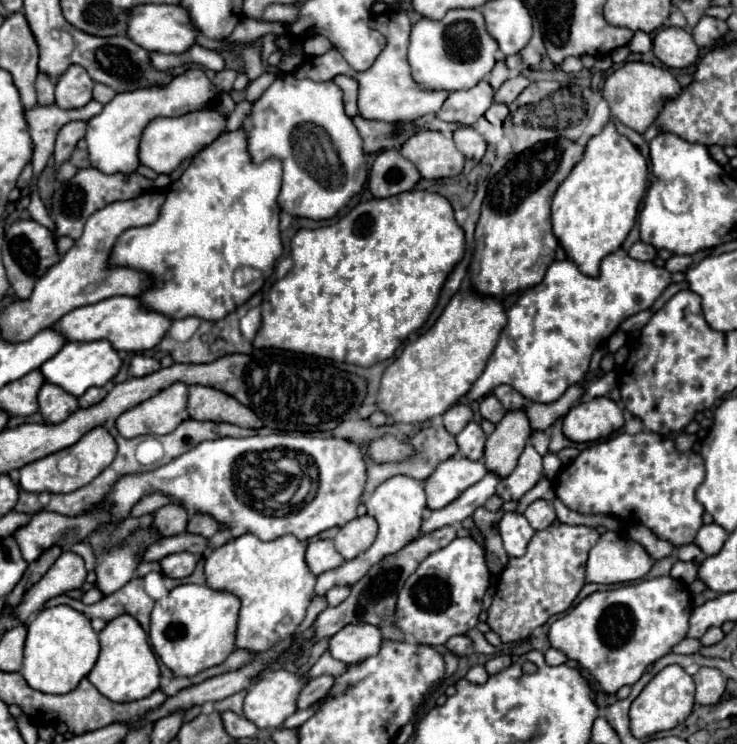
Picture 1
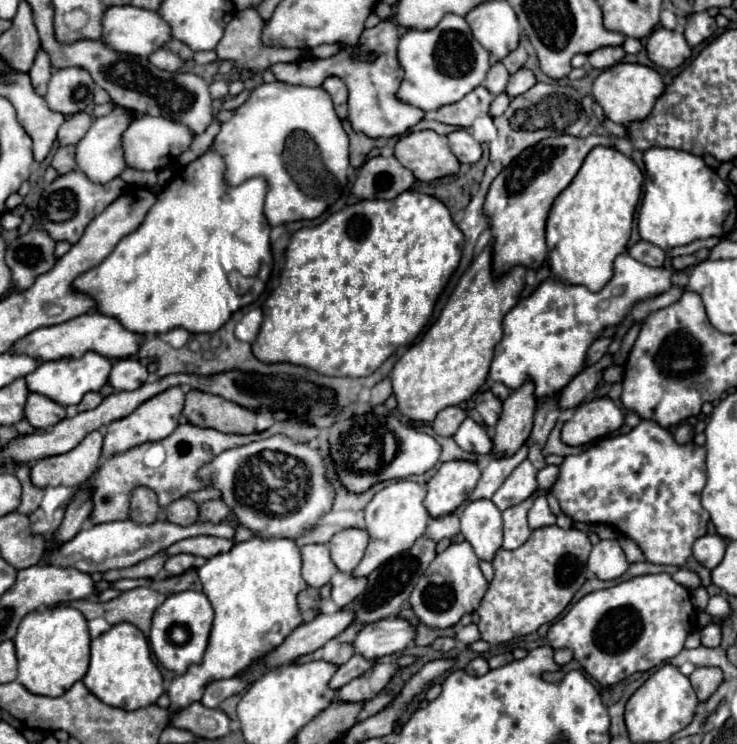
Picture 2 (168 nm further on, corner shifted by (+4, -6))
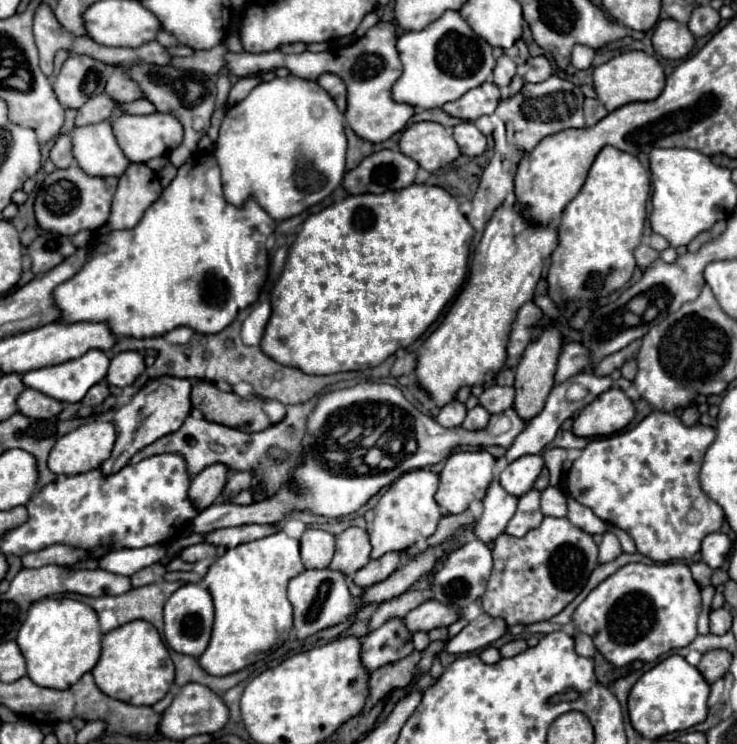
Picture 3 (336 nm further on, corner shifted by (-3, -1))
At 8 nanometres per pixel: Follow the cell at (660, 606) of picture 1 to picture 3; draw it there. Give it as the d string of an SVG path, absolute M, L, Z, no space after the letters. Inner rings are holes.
M629 563L621 567L617 573L607 577L601 585L597 585L587 599L575 609L571 621L575 623L579 633L587 633L597 651L615 667L625 667L633 661L653 663L657 657L669 653L671 649L681 649L693 643L697 637L697 617L701 613L701 589L693 581L687 565L681 563Z

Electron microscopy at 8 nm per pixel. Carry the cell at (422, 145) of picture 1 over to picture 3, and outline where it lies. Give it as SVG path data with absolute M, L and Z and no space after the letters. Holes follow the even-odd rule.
M413 123L401 135L399 147L425 171L437 171L453 163L461 153L449 129L439 123Z

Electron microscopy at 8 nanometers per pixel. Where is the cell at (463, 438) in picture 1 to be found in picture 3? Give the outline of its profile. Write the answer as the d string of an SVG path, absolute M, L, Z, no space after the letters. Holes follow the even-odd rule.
M477 405L475 409L471 409L469 413L467 413L467 417L465 417L465 421L463 421L463 425L461 427L465 427L465 429L469 429L469 431L479 431L479 429L485 429L487 427L487 423L489 423L489 411L487 409L483 409L481 405Z

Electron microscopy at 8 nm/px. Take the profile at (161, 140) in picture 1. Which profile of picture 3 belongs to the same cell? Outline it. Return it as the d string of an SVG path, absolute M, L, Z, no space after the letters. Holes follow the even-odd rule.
M151 113L151 115L117 115L113 119L113 133L117 137L119 147L123 149L125 157L131 163L147 163L149 159L167 155L169 151L177 149L183 141L183 129L181 123L169 115L169 113Z

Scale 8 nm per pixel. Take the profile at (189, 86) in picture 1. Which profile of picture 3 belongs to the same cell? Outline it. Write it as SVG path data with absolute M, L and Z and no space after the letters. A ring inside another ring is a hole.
M111 119L77 127L71 131L71 139L79 167L91 177L119 177L125 173L125 167L129 167L129 159L125 159L113 135Z

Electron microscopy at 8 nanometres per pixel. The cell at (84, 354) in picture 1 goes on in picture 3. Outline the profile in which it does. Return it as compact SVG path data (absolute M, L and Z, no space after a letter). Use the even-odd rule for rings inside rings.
M91 349L87 351L83 357L79 359L73 359L73 361L65 361L65 363L59 363L59 365L53 365L53 367L41 367L41 369L33 369L33 371L27 371L23 373L23 383L25 387L31 387L31 389L37 389L57 401L63 401L63 403L77 403L85 397L85 393L97 385L99 381L105 379L105 371L109 369L109 355L105 351L99 351L99 349Z

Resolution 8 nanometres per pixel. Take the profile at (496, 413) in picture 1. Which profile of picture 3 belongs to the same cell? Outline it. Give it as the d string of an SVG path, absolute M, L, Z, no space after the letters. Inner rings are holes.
M491 385L487 387L481 397L479 403L491 413L491 415L499 415L501 411L507 411L513 407L515 401L515 389L513 387L501 387L501 385Z

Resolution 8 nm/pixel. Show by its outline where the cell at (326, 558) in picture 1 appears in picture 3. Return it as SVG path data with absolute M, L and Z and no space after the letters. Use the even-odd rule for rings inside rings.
M307 529L301 537L301 559L305 569L327 569L335 551L335 537L321 529Z

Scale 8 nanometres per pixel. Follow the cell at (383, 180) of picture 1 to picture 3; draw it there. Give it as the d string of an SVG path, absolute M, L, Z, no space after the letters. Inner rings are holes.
M383 149L365 157L359 167L351 169L343 185L351 195L405 189L415 181L417 169L419 165L401 151Z

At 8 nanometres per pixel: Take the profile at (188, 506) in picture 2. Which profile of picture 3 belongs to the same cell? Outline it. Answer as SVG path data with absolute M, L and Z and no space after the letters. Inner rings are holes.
M217 463L207 469L203 469L199 475L191 479L189 487L189 499L197 511L207 509L209 505L215 503L215 499L221 495L225 479L227 479L227 467Z

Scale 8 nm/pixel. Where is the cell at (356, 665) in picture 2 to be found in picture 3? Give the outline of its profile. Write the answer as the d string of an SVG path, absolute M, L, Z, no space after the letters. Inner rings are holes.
M391 619L361 639L361 665L371 673L407 657L411 651L411 633L405 629L401 619Z

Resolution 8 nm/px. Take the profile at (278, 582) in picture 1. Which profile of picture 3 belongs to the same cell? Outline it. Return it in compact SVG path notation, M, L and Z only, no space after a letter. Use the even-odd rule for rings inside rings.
M277 531L273 535L267 535L257 541L249 541L243 545L237 545L233 549L227 549L207 571L205 585L213 597L215 603L215 625L211 643L205 649L205 653L197 659L199 667L207 671L209 675L231 675L237 673L249 665L253 665L259 659L265 659L267 653L283 643L293 627L293 607L289 607L289 599L285 595L285 583L293 579L293 575L301 575L305 571L299 555L299 541L291 539L285 531Z

